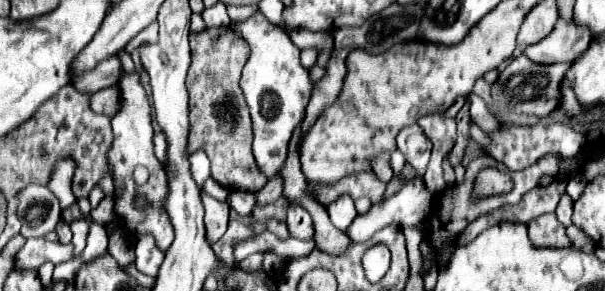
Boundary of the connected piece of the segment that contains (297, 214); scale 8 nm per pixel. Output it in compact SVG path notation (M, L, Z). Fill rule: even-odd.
M297 204L289 205L286 225L290 235L294 238L301 238L301 240L315 238L315 226L313 226L311 214L305 208L299 208Z

